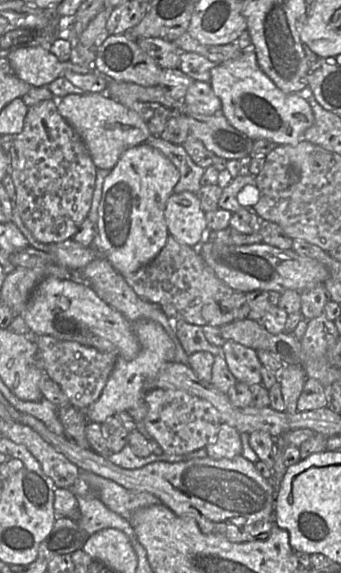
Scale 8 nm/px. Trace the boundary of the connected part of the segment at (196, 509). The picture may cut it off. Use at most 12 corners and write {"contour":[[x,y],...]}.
{"contour":[[22,422],[81,471],[151,493],[204,534],[274,524],[272,481],[241,455],[113,464]]}

